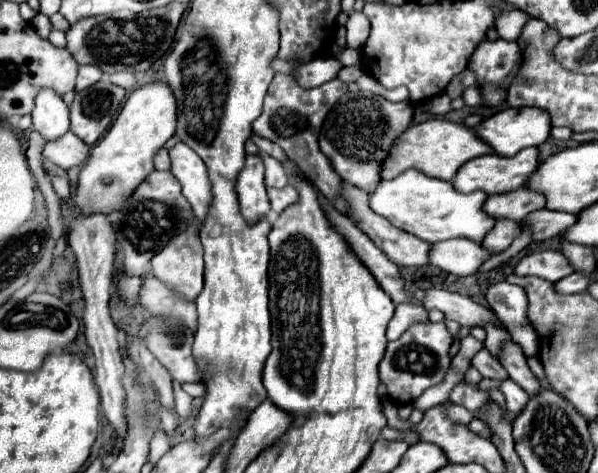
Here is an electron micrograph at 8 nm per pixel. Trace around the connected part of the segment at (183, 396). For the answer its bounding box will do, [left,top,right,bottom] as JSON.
[173,382,192,418]

